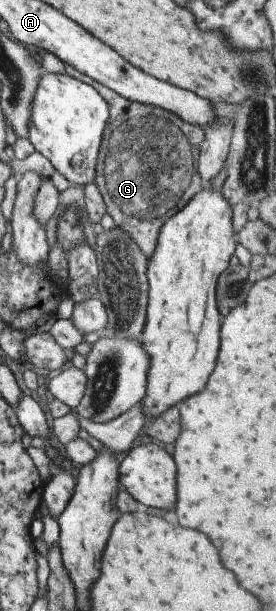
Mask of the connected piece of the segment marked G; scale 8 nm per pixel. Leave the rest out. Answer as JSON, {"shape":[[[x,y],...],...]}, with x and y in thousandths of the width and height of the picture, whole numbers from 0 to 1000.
{"shape":[[[236,106],[236,121],[351,147],[388,170],[395,188],[359,239],[341,301],[355,306],[388,350],[417,370],[442,375],[540,424],[562,411],[580,372],[732,308],[714,283],[714,259],[743,219],[717,205],[670,201],[616,182],[551,172],[478,170],[420,154],[420,149],[370,141],[257,108]]]}

